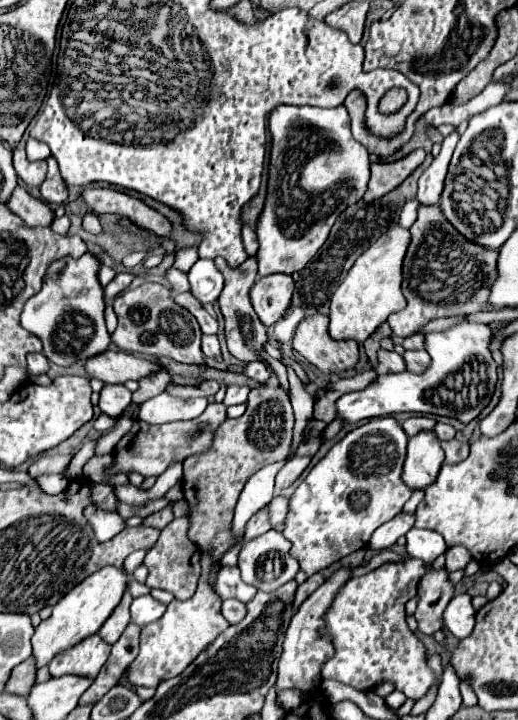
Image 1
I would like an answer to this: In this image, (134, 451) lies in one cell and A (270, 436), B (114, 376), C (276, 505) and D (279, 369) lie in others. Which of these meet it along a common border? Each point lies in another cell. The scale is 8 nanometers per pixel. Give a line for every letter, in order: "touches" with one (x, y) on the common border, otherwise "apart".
A: touches (210, 445)
B: apart
C: apart
D: apart

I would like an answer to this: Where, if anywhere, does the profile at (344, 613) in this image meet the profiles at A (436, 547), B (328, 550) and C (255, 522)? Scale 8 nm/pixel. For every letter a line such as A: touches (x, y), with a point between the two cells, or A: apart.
A: touches (418, 558)
B: apart
C: apart

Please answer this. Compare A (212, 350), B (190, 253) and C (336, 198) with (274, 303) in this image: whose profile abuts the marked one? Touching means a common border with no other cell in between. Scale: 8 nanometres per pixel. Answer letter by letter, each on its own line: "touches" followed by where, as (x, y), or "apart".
A: apart
B: apart
C: touches (275, 272)

